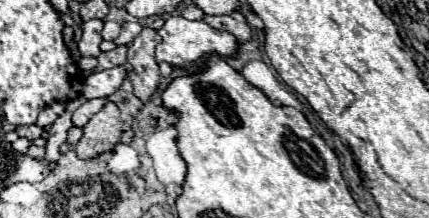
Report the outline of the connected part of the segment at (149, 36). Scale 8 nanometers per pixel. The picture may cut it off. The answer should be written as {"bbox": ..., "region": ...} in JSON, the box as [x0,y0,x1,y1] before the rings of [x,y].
{"bbox":[128,27,162,103],"region":[[[144,27],[140,31],[140,35],[130,43],[128,47],[128,67],[130,67],[130,81],[134,85],[134,95],[144,103],[150,99],[150,95],[158,89],[158,83],[160,83],[160,69],[158,69],[158,63],[154,59],[154,49],[158,45],[158,39],[162,39],[158,35],[156,29],[152,27]]]}

